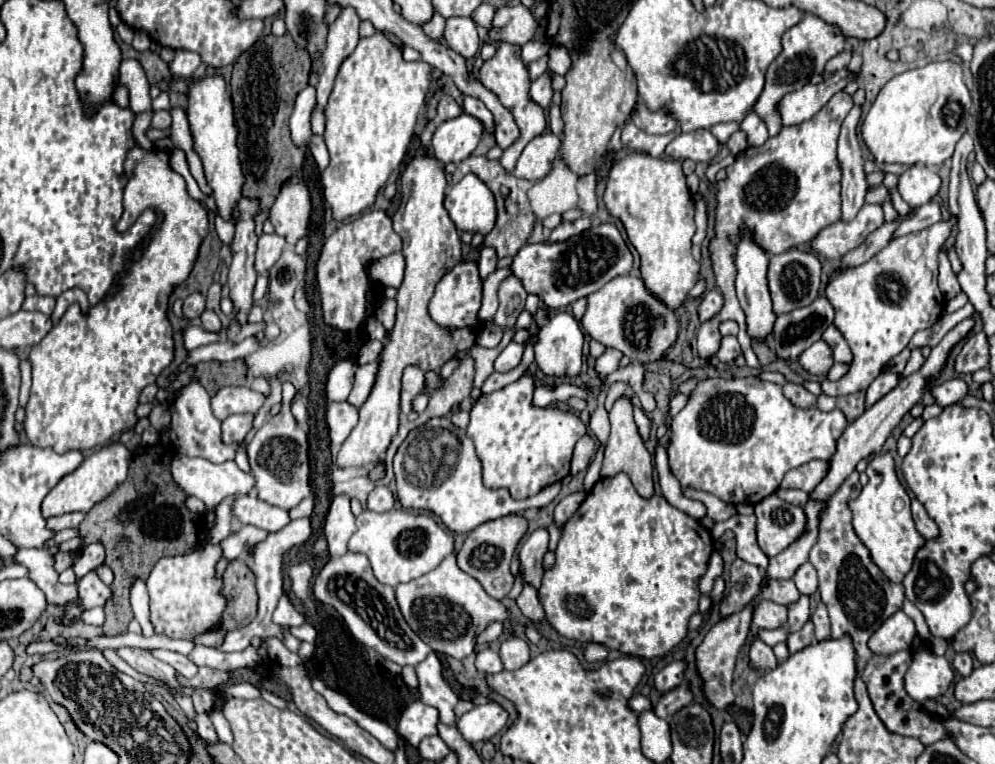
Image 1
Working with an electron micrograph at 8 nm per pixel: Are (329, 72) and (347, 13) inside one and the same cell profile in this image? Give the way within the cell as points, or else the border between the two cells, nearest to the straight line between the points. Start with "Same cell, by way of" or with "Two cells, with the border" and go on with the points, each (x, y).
Same cell, by way of (336, 42)

